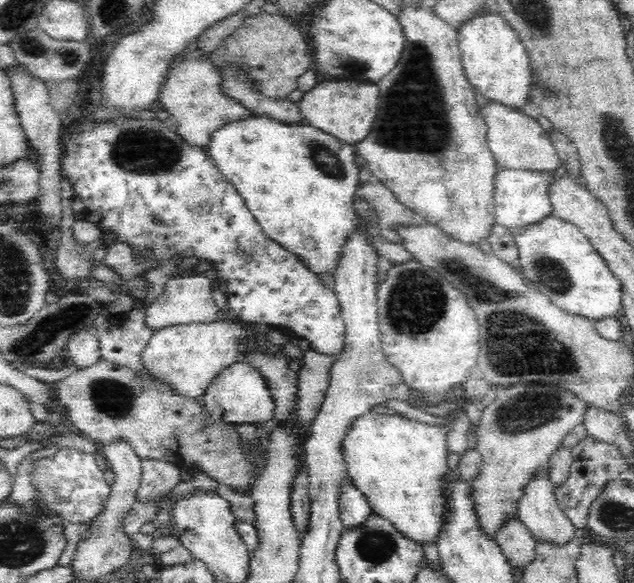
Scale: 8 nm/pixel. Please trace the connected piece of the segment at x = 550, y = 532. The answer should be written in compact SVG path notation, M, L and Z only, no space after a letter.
M540 469L535 475L534 481L528 485L524 499L519 501L516 518L526 528L528 535L532 536L532 540L536 542L536 545L539 543L552 544L554 546L569 544L570 541L578 537L580 529L568 519L568 516L556 504L556 499L553 495L553 484L545 474L546 469Z

